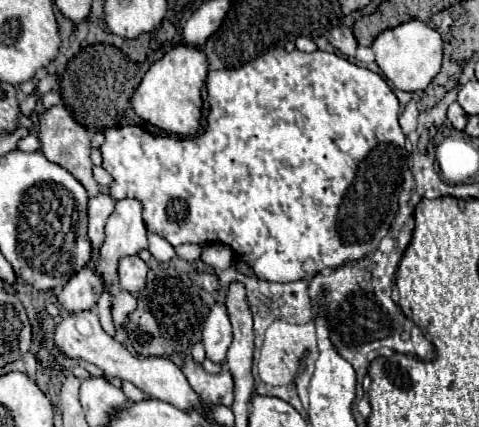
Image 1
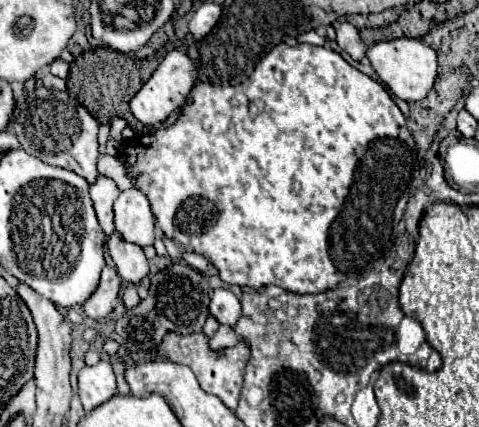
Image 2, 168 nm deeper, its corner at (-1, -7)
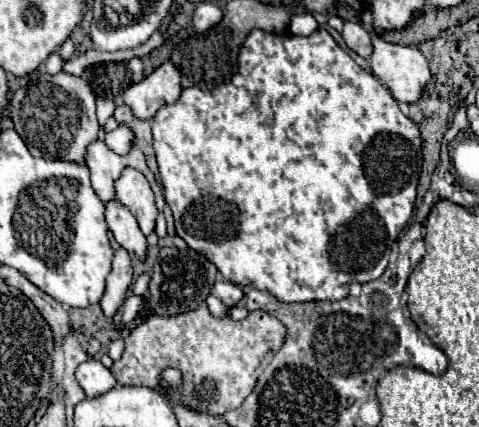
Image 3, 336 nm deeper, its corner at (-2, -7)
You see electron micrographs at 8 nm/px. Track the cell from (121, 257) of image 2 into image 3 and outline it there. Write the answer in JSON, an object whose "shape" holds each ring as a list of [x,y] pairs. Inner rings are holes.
{"shape":[[[117,199],[107,201],[105,221],[121,247],[127,247],[127,251],[131,251],[131,255],[137,255],[141,259],[145,257],[145,253],[147,253],[145,235],[141,233],[139,223],[133,217],[133,213],[123,203],[119,203]]]}

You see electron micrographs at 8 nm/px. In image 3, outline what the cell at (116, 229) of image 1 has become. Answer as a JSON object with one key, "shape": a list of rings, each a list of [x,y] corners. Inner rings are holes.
{"shape":[[[125,167],[121,171],[121,177],[115,181],[115,193],[115,197],[137,217],[141,231],[149,235],[155,229],[159,211],[155,207],[155,197],[147,177],[133,167]]]}

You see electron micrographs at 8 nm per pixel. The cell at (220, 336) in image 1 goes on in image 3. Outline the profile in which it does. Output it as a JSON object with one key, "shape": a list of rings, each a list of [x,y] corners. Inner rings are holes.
{"shape":[[[221,279],[213,285],[211,293],[215,297],[219,297],[227,307],[233,307],[243,297],[243,289],[241,287],[237,287],[235,283],[229,283],[229,281],[221,281]]]}

